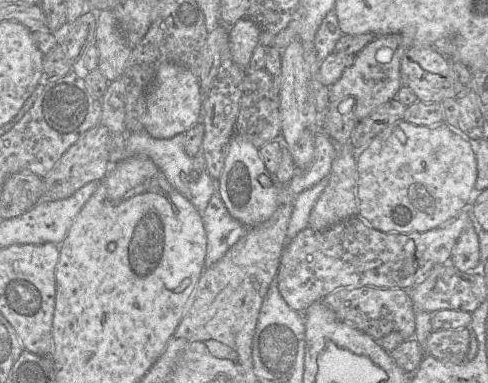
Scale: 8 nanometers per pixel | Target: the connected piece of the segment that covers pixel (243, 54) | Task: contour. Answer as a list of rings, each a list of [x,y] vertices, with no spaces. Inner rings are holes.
[[[240,19],[229,28],[229,50],[240,68],[248,68],[252,53],[259,44],[259,34],[259,26],[250,19]]]

